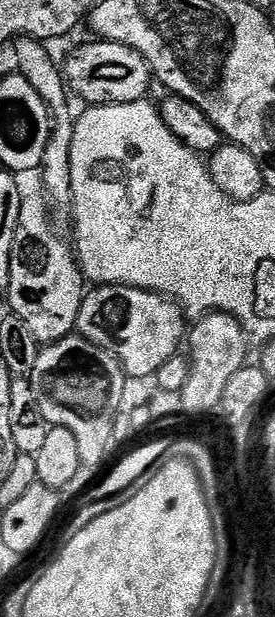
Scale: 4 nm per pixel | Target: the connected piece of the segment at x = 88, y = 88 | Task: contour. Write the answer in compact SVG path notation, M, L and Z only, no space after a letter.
M98 39L97 44L85 44L63 60L63 75L66 85L78 101L86 100L89 106L98 104L130 104L144 100L150 94L151 73L147 62L134 48Z

